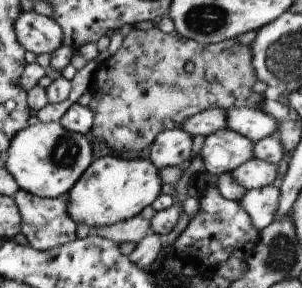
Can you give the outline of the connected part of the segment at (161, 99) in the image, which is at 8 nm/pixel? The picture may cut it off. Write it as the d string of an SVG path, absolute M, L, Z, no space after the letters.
M156 26L148 31L140 31L139 29L133 27L131 31L123 37L120 47L114 55L108 57L105 61L99 63L97 71L94 73L92 86L90 87L90 103L88 105L90 111L93 112L94 121L92 128L89 132L98 141L102 141L106 144L106 147L110 148L113 153L128 153L128 151L142 151L144 147L148 147L154 137L165 130L170 130L171 128L180 128L180 125L197 112L206 109L218 109L226 110L232 107L246 107L261 110L263 95L260 95L251 90L252 85L255 83L256 75L254 75L254 69L252 69L252 51L248 45L241 45L235 39L228 39L216 44L198 44L196 41L185 39L181 37L175 30L171 33L162 33L160 29Z

